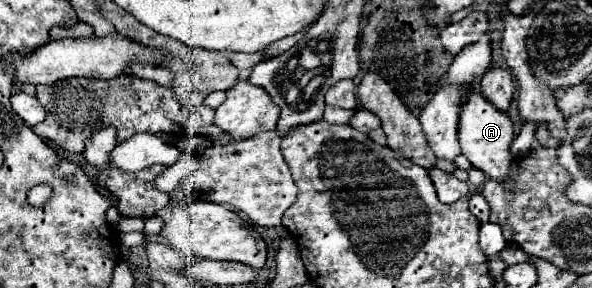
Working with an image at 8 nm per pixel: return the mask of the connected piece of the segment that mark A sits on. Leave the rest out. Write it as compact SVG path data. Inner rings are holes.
M471 92L467 102L463 104L463 112L461 112L461 120L459 120L461 150L467 156L467 160L471 162L471 166L477 170L483 170L489 178L503 182L509 176L509 168L511 168L511 160L513 160L513 154L511 154L513 140L515 140L515 128L513 128L513 122L509 120L509 116L505 112L499 112L481 94Z

